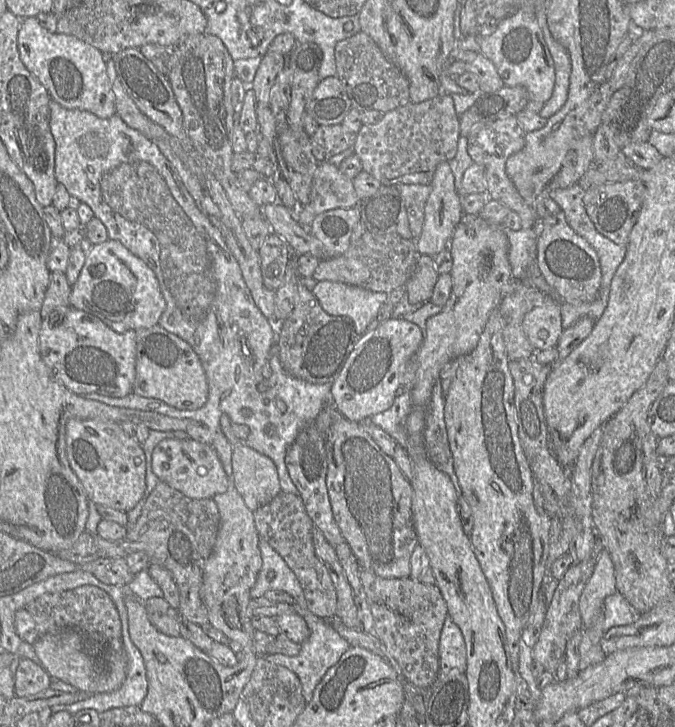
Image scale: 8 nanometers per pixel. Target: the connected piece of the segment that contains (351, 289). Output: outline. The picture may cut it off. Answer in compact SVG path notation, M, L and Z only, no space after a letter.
M329 280L318 281L312 293L328 314L348 316L359 334L364 335L388 297L385 292Z

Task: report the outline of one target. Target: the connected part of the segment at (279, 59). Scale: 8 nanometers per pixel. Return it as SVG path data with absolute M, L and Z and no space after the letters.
M270 50L262 57L251 86L256 96L256 107L270 106L272 87L285 65L285 58L286 56Z

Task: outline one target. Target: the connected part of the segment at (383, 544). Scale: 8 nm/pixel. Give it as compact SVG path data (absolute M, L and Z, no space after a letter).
M337 414L326 435L326 486L334 520L362 569L382 578L409 577L410 557L419 544L412 519L410 482L394 459L384 453L368 434L363 422L350 421Z

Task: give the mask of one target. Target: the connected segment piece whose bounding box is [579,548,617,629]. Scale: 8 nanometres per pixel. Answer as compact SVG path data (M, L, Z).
M603 548L579 599L582 629L594 624L599 612L603 611L606 597L616 592L614 564L609 552Z

